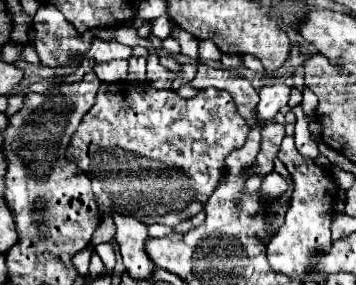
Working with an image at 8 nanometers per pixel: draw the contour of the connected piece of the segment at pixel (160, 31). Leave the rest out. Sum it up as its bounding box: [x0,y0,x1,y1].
[149,16,175,40]

